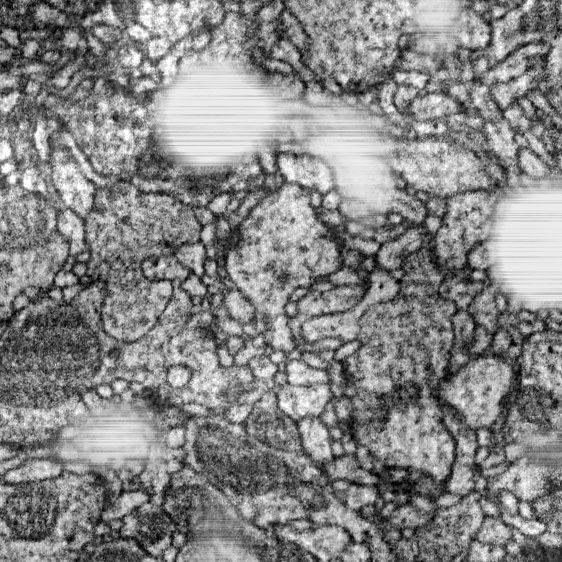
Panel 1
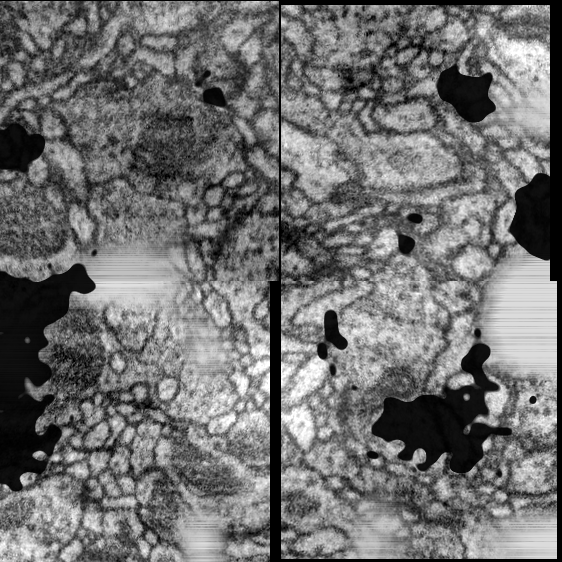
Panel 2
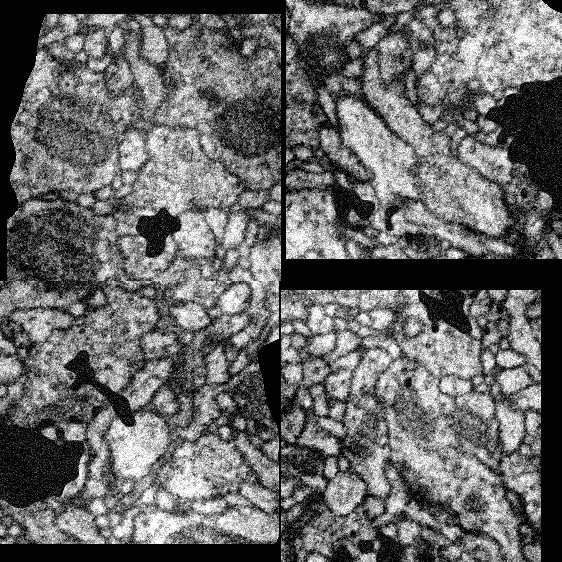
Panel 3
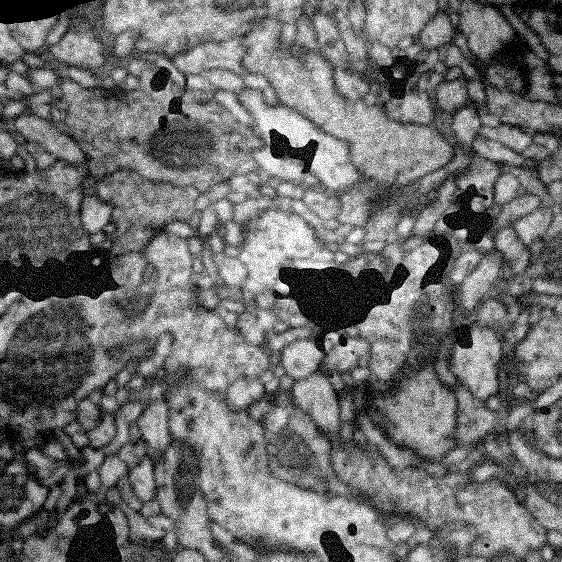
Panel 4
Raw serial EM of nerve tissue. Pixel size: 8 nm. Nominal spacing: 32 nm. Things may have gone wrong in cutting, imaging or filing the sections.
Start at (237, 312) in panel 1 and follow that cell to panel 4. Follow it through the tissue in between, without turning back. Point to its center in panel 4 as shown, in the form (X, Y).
(230, 269)

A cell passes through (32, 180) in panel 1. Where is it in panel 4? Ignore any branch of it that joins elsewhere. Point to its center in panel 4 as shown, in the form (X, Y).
(40, 155)

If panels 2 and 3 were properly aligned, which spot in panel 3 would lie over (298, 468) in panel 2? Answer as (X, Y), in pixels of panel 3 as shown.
(490, 469)

